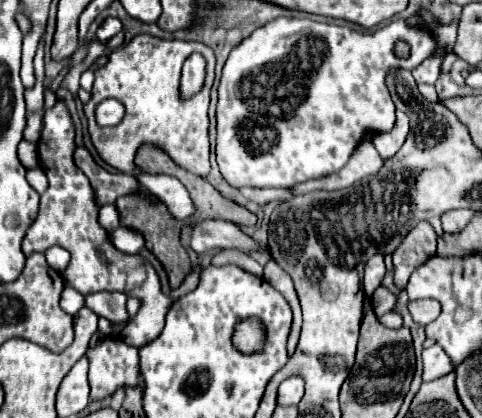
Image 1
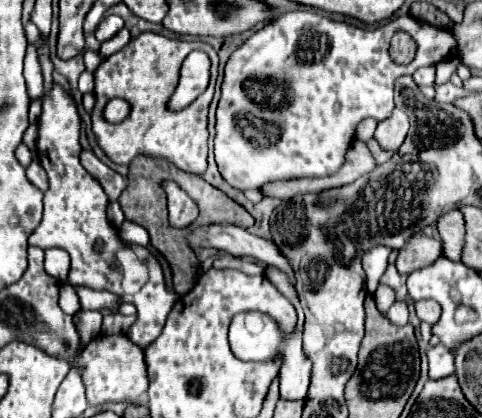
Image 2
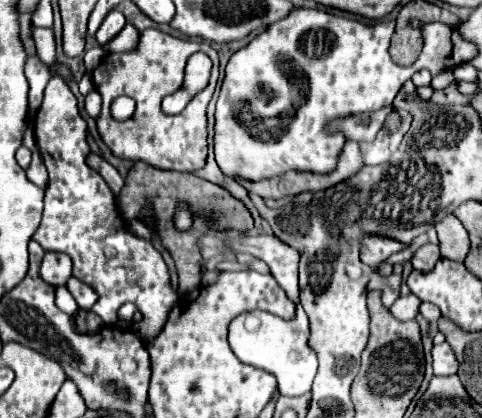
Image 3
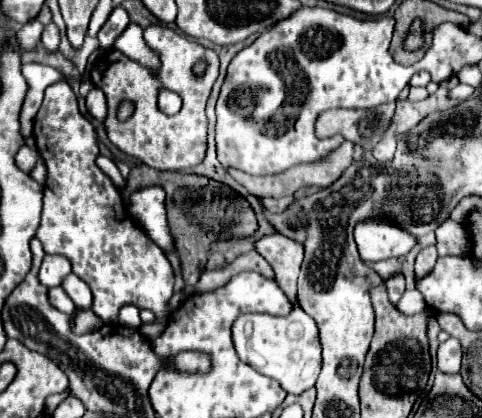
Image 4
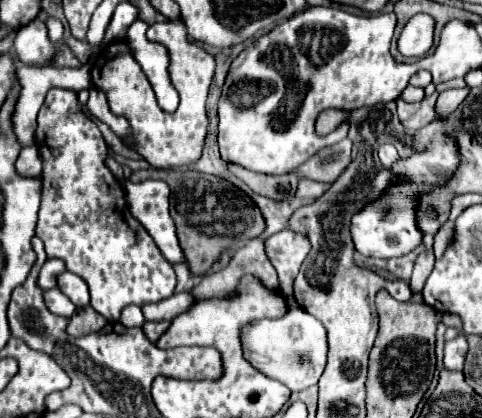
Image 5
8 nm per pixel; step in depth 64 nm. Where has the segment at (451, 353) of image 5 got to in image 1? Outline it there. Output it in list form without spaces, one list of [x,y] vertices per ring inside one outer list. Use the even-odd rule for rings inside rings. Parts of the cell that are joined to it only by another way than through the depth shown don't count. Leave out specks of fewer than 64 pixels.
[[[438,344],[430,346],[430,348],[424,348],[422,360],[424,360],[424,382],[436,380],[436,378],[440,378],[444,374],[450,374],[454,370],[452,360],[448,358],[448,354],[442,352],[442,348]]]

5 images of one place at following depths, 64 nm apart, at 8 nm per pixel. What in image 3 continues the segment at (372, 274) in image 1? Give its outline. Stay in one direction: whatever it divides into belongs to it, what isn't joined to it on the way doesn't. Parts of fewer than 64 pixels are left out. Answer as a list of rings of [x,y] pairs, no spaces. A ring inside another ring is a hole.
[[[364,234],[362,242],[360,242],[360,260],[368,266],[376,266],[382,260],[386,260],[390,254],[402,252],[408,246],[410,244],[398,242],[398,240],[386,238],[386,236],[368,236],[368,234]]]

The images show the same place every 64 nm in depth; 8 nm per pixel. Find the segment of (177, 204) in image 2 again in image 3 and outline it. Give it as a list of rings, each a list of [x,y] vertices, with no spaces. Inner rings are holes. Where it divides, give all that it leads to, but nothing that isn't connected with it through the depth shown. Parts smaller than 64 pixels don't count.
[[[180,206],[178,212],[176,212],[176,220],[174,222],[176,222],[176,226],[180,230],[188,230],[192,226],[192,214],[190,214],[190,210],[186,210],[184,206]]]

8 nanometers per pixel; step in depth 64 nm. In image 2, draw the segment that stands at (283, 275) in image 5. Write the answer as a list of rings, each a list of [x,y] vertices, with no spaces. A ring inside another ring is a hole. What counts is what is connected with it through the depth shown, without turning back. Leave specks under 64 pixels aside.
[[[212,224],[212,226],[208,226],[208,240],[204,242],[204,246],[214,246],[222,252],[232,254],[232,256],[256,258],[256,260],[264,262],[266,266],[282,270],[288,276],[290,284],[296,286],[292,266],[288,264],[288,258],[284,258],[284,254],[276,248],[274,240],[254,236],[240,226]]]

